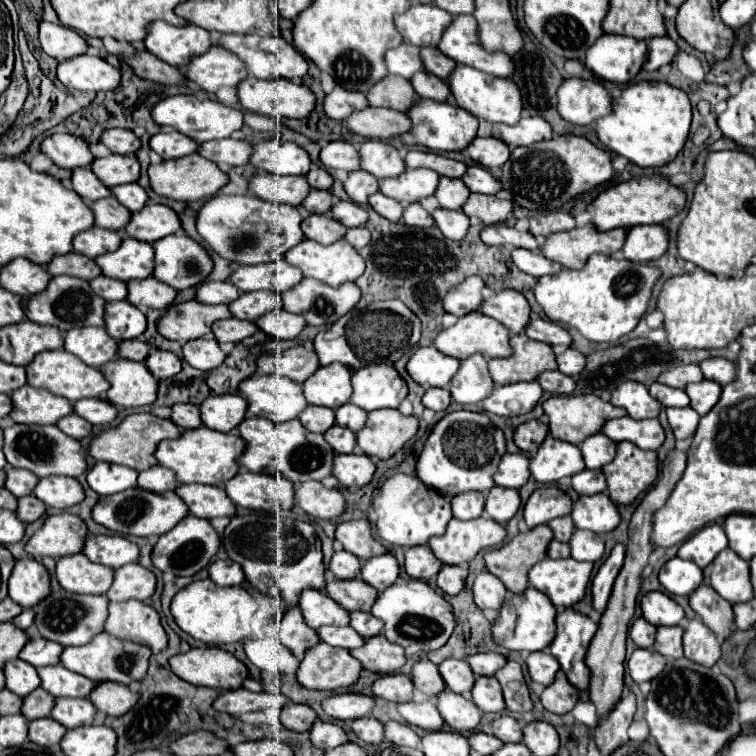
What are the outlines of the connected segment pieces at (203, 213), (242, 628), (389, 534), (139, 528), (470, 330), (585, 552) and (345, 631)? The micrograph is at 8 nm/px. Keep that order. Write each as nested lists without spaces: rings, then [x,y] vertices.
[[[216,195],[208,199],[196,217],[196,229],[206,245],[236,265],[256,265],[282,259],[286,251],[304,239],[300,213],[292,205],[272,203],[250,195]]]
[[[202,579],[180,589],[174,595],[170,609],[182,631],[208,645],[222,645],[242,641],[250,635],[250,619],[256,611],[256,601],[240,585],[218,587],[210,579]]]
[[[396,473],[388,477],[382,483],[382,487],[378,487],[376,495],[372,497],[372,513],[376,517],[374,527],[378,539],[388,541],[392,545],[400,545],[404,549],[426,545],[430,537],[444,535],[446,525],[452,519],[448,499],[442,497],[438,491],[420,483],[416,475],[406,473]]]
[[[132,487],[128,491],[116,493],[112,497],[100,497],[92,509],[92,517],[96,523],[100,523],[106,529],[116,531],[118,535],[124,535],[124,537],[128,537],[128,535],[152,537],[152,535],[168,533],[186,515],[188,515],[188,507],[186,507],[186,503],[182,503],[182,499],[174,491],[154,493],[154,491],[140,489],[140,487]]]
[[[472,311],[456,321],[456,325],[442,329],[434,339],[434,347],[454,359],[466,359],[472,353],[482,353],[486,359],[490,357],[510,357],[512,347],[508,345],[510,331],[482,315],[480,311]]]
[[[576,529],[570,539],[570,555],[576,561],[598,561],[604,555],[604,541],[592,531]]]
[[[324,625],[316,629],[320,641],[332,645],[332,647],[342,647],[342,649],[354,649],[364,643],[364,639],[350,627],[336,627],[336,625]]]

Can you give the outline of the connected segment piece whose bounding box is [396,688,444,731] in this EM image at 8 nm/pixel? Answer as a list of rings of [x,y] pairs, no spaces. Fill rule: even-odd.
[[[415,688],[412,699],[413,701],[408,701],[408,703],[398,703],[396,705],[398,713],[410,725],[416,725],[416,727],[422,727],[422,729],[428,729],[428,731],[436,731],[444,725],[440,713],[436,711],[436,703],[432,698],[426,696],[420,689]]]

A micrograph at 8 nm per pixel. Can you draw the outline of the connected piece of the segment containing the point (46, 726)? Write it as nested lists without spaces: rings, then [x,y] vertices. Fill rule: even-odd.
[[[50,717],[34,719],[28,723],[28,739],[36,745],[56,745],[60,743],[64,733],[66,733],[66,727],[62,727]]]

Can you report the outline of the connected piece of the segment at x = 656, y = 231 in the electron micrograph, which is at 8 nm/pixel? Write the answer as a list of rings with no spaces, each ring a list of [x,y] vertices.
[[[648,225],[648,227],[632,227],[626,235],[622,255],[628,261],[646,263],[658,259],[666,253],[668,247],[668,231],[664,225]]]

